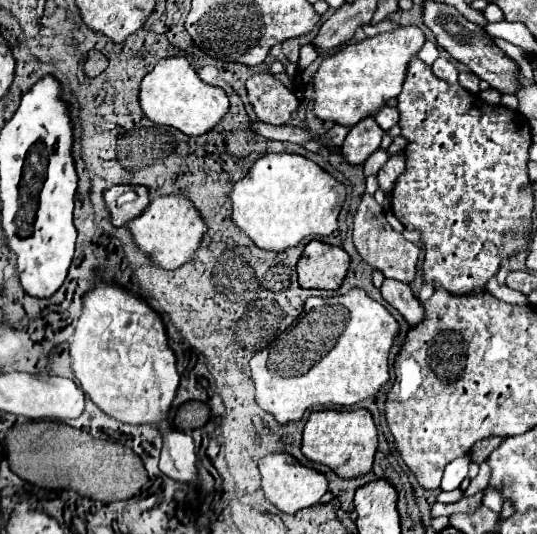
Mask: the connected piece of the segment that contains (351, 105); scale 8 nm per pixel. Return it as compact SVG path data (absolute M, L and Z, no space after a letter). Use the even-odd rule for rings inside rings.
M402 27L392 33L380 33L358 43L348 43L330 57L324 57L312 77L314 115L322 121L334 121L354 127L358 121L374 115L384 103L402 91L408 61L426 43L418 27Z

